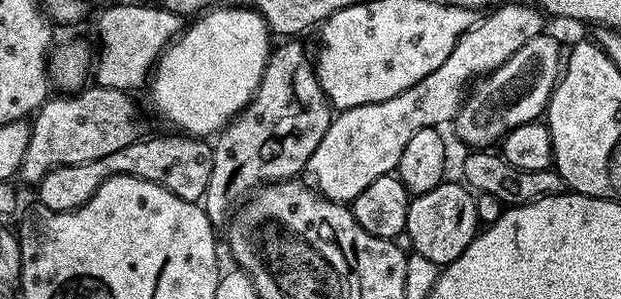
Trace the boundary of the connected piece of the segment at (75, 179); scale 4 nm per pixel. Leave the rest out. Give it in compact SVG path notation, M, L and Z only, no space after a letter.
M148 135L146 138L140 138L129 146L125 146L125 150L116 150L114 154L105 154L105 158L96 158L94 162L81 162L77 166L61 166L57 170L49 170L49 174L45 174L45 178L41 178L41 182L37 186L38 203L54 212L68 212L89 202L89 198L93 198L93 194L97 194L100 186L109 182L109 178L114 176L141 178L154 184L160 184L165 190L177 194L177 198L202 201L205 190L209 186L209 174L213 174L213 147L206 139L197 136L171 135L175 136L149 137L150 135Z

